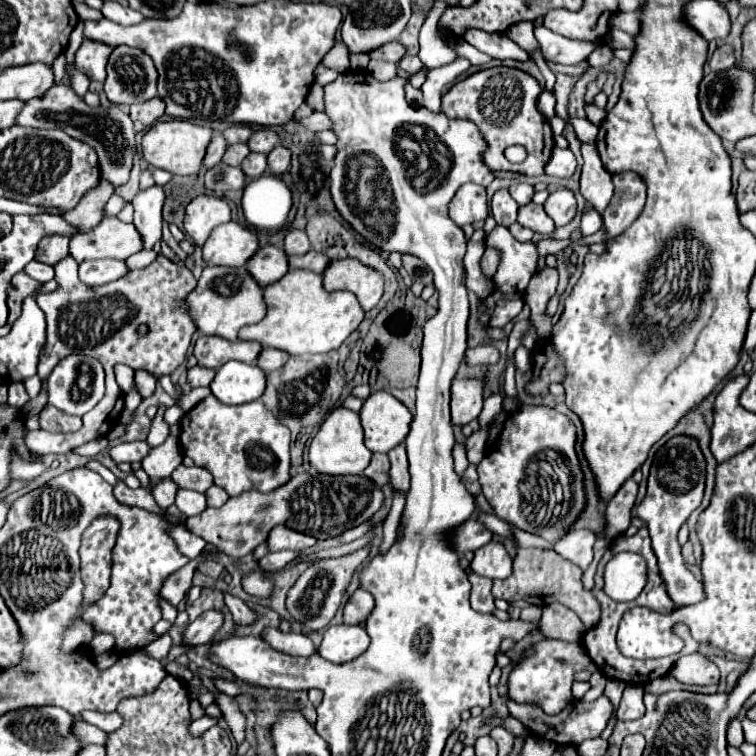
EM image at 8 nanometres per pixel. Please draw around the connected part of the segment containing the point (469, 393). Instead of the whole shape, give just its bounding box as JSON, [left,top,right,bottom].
[450,378,486,426]

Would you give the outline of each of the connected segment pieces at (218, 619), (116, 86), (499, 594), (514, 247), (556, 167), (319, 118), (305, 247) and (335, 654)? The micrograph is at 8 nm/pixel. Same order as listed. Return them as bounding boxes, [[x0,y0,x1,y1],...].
[[184,610,224,646],[104,46,158,106],[492,548,600,628],[486,226,538,296],[546,148,576,178],[292,112,330,132],[282,230,310,256],[318,626,370,664]]

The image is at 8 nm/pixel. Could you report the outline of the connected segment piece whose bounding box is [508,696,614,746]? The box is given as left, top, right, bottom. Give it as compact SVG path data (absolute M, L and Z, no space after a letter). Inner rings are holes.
M600 696L594 702L572 700L558 716L548 716L536 704L530 704L530 702L528 704L520 704L520 702L514 702L514 700L508 700L508 712L510 712L510 716L518 718L524 726L528 726L534 736L546 738L546 740L556 742L556 744L580 746L584 740L600 736L600 732L606 728L606 722L614 714L614 706L612 706L612 702L606 696Z

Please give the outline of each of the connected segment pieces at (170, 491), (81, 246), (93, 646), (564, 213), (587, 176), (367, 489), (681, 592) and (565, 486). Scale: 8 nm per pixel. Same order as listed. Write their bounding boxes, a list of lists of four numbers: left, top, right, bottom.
[[152,478,178,510],[70,216,142,262],[90,634,114,656],[544,190,576,226],[580,142,614,214],[184,472,382,558],[634,436,706,608],[478,404,586,544]]

